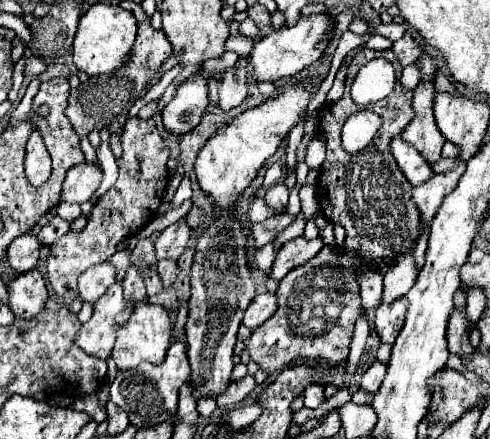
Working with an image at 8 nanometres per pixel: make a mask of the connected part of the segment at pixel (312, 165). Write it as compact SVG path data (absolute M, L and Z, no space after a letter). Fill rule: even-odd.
M318 136L312 138L308 142L308 148L306 148L305 162L310 169L320 169L326 154L326 146L323 140L320 140Z

